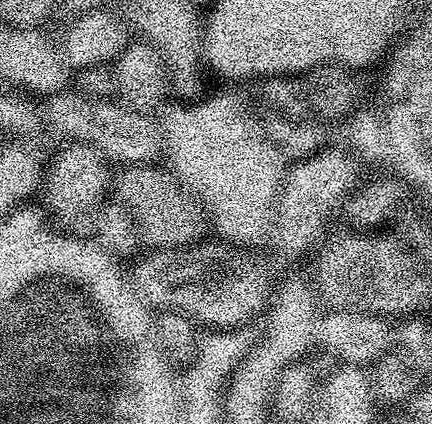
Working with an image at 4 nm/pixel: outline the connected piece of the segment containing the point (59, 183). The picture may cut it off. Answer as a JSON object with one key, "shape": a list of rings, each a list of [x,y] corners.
{"shape":[[[78,140],[67,142],[54,159],[44,179],[45,206],[55,224],[71,236],[93,238],[99,232],[101,208],[108,199],[112,185],[107,162],[91,145]]]}

